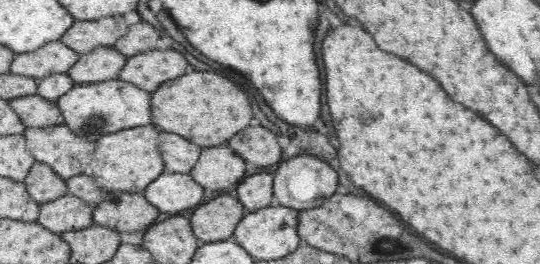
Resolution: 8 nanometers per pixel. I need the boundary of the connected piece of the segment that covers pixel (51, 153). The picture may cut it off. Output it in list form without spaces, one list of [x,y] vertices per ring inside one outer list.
[[[64,124],[27,128],[24,137],[27,151],[36,161],[47,164],[64,180],[88,172],[93,163],[90,156],[95,144],[78,137]]]

